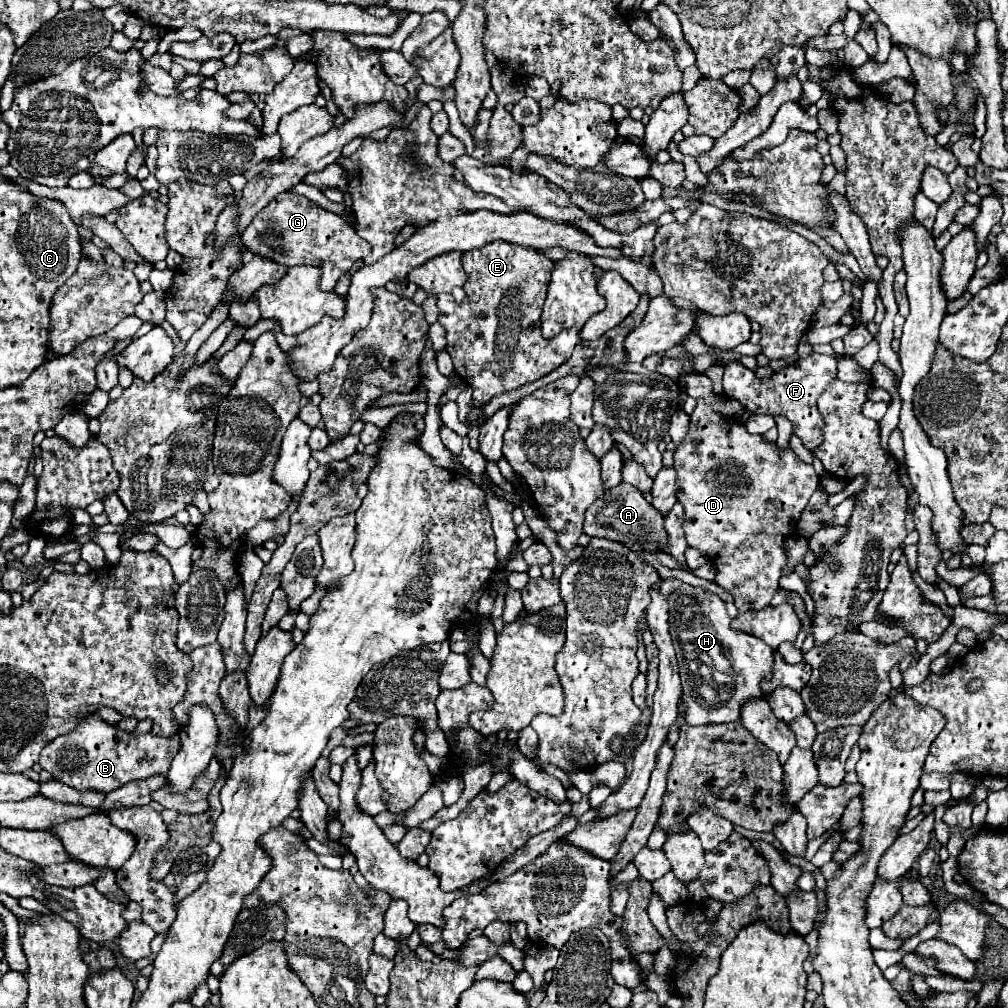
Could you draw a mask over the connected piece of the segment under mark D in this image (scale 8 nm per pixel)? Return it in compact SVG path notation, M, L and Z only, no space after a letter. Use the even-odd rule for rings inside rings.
M699 401L691 413L687 437L675 449L677 469L677 499L685 507L683 531L689 547L705 553L715 565L715 583L727 589L739 611L763 609L779 591L779 579L787 565L785 543L797 533L797 521L819 485L819 475L811 463L801 461L791 447L779 449L777 443L751 435L743 423L715 413L711 405Z

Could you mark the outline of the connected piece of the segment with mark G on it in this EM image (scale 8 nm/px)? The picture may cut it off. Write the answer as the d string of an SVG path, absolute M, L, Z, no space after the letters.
M279 193L263 207L253 223L241 235L243 245L259 255L275 259L287 267L293 265L315 265L321 267L323 275L319 281L321 289L333 289L339 277L349 271L355 261L363 261L371 253L371 245L355 233L355 227L337 213L329 213L301 197L297 193Z

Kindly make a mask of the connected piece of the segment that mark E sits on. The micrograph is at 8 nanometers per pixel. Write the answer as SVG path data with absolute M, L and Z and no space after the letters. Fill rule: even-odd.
M491 241L491 245L463 253L463 269L469 275L469 281L463 287L467 293L465 301L461 305L455 305L451 295L437 297L441 311L439 323L447 331L447 351L453 357L455 373L463 377L463 381L473 389L473 407L483 407L495 395L507 393L509 389L521 387L523 383L531 383L551 373L571 357L573 347L581 341L575 327L563 330L551 341L545 341L541 335L539 317L553 265L555 261L547 259L539 249L523 249L521 245L511 245L509 241Z

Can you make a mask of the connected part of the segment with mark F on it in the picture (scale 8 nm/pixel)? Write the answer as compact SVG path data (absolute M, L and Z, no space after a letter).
M811 353L807 359L797 359L789 369L775 373L767 381L759 381L755 373L743 367L739 361L731 361L725 365L723 387L725 395L731 399L739 399L751 413L767 413L767 415L785 415L793 423L793 433L803 441L807 449L817 449L819 439L823 437L823 417L819 417L817 397L837 375L837 359L829 355Z

